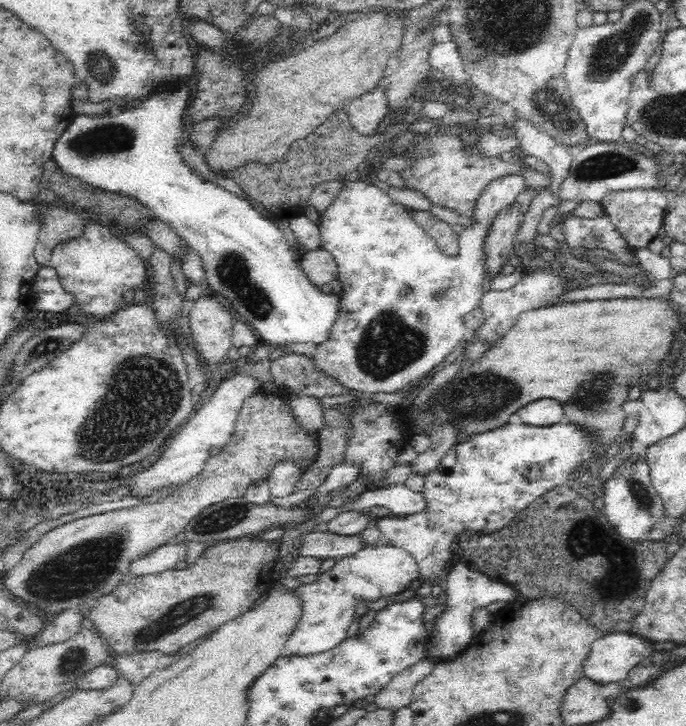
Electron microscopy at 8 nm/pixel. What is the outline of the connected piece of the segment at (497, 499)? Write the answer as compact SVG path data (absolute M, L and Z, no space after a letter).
M564 422L553 427L528 427L505 424L496 430L483 435L475 436L464 444L452 447L446 456L441 458L438 466L433 468L424 477L424 492L427 502L427 511L411 514L407 517L382 517L375 524L378 530L379 541L393 547L404 548L415 559L420 575L429 581L442 577L442 571L452 564L453 553L450 545L454 538L464 530L479 530L492 532L502 528L512 520L518 510L528 506L546 490L564 484L566 478L572 474L574 466L588 458L588 441L576 431L574 427L564 425Z

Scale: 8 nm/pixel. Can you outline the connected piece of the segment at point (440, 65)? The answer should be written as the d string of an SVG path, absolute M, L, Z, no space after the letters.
M454 41L438 43L429 50L429 59L427 60L431 70L438 70L444 74L445 83L462 86L470 83L470 76L465 71L463 60L457 51Z

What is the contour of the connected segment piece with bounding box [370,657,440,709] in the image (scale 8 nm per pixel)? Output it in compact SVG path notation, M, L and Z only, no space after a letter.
M426 658L396 675L379 693L370 698L379 708L406 708L416 684L432 674L440 659Z

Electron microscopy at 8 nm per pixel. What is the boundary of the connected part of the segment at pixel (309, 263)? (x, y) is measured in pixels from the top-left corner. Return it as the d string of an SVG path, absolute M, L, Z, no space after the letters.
M322 246L308 250L297 258L300 269L313 285L328 284L337 279L337 262L334 255Z

